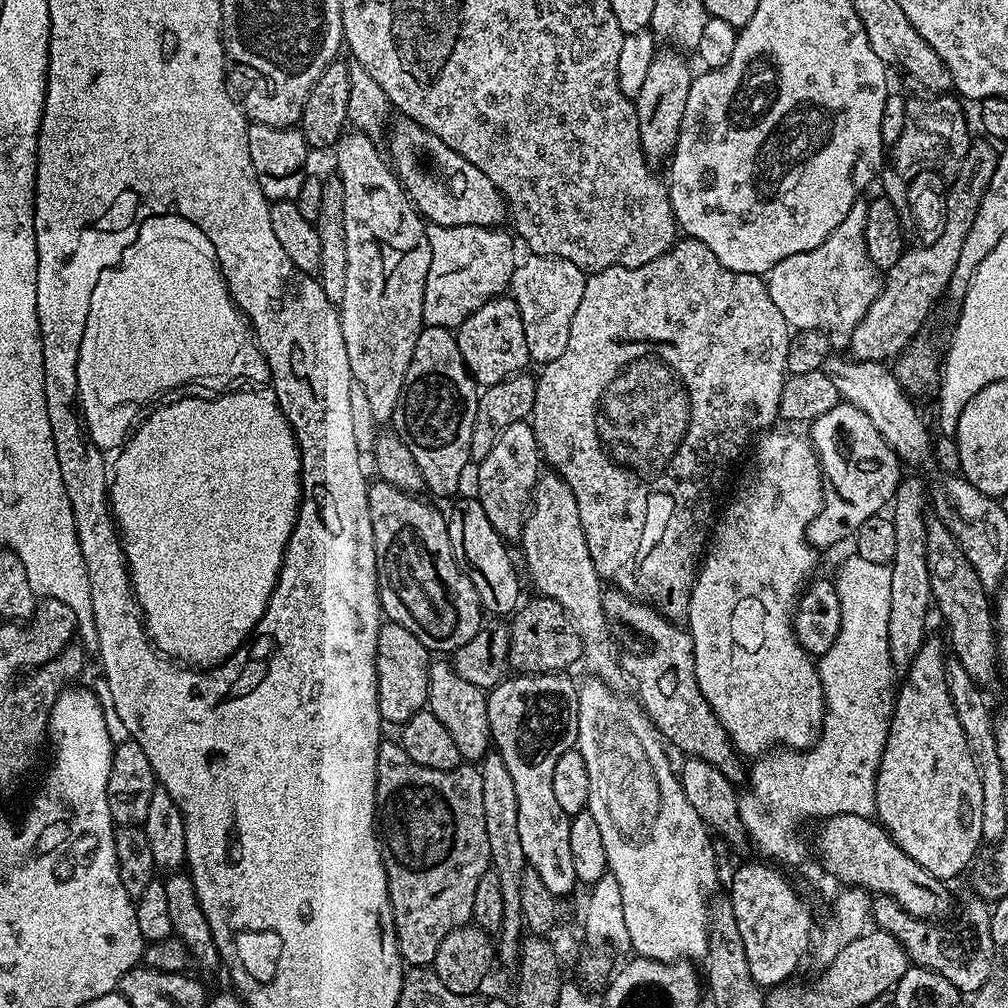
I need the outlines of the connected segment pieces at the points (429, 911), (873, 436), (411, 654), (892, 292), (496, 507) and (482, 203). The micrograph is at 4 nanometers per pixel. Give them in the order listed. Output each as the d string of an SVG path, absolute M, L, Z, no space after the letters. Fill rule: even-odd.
M385 739L376 763L376 814L380 857L386 870L400 957L408 966L431 965L438 946L442 946L442 938L471 921L478 882L482 882L482 874L490 871L492 859L482 810L480 769L464 762L454 770L430 770L430 766L418 766L395 739Z
M841 402L811 421L812 449L820 460L824 503L808 527L808 543L817 550L832 548L851 537L872 516L891 505L902 479L902 461L874 428L874 422L854 404Z
M391 622L381 623L376 651L376 682L378 710L385 725L403 726L414 714L425 711L428 702L428 665L430 653L406 626Z
M984 138L973 139L966 150L966 158L962 158L958 174L946 188L944 233L934 242L909 247L895 266L887 269L878 298L874 298L870 310L866 310L866 318L862 318L850 333L851 355L855 359L895 361L921 335L920 327L927 322L936 299L948 291L954 266L958 266L958 257L962 255L962 242L966 242L966 233L978 214L982 194L986 194L986 186L990 186L990 177L994 175L997 155L995 143Z
M528 420L514 422L514 426L506 426L490 449L490 454L478 462L480 468L476 472L475 499L480 501L482 510L486 510L486 518L490 518L490 526L503 536L505 541L516 542L524 530L524 517L532 502L532 491L542 475L542 457L536 435Z
M407 118L393 119L391 128L387 152L391 167L412 205L428 224L495 228L509 219L508 205L494 182L490 182L478 166L470 166L466 158L450 150L442 138L430 134L421 124Z

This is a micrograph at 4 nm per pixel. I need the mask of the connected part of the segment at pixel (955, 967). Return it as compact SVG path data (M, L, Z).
M879 894L872 896L872 915L871 923L875 925L879 931L894 934L901 946L904 947L908 954L909 961L917 968L929 968L938 974L942 974L942 978L946 978L946 982L953 984L955 988L962 994L975 994L980 991L981 986L989 983L993 979L992 963L996 960L998 949L994 938L990 938L990 908L983 899L971 898L955 913L956 921L952 925L944 924L948 922L933 922L931 920L923 920L914 914L910 914L906 910L902 910L902 906L898 906L898 902L894 902L892 896L882 896Z

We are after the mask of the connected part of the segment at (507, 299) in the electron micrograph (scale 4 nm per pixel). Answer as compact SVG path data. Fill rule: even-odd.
M501 294L478 306L478 310L474 310L474 314L470 314L455 329L454 335L468 372L477 385L497 384L508 376L523 373L527 369L524 367L529 367L526 330L522 330L522 314L511 295Z

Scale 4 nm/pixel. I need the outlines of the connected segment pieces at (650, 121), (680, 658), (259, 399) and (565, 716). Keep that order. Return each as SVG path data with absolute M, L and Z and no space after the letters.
M676 50L657 51L654 62L650 62L646 82L642 82L642 90L638 90L634 98L642 148L644 155L652 162L667 161L676 150L676 139L682 126L682 114L686 114L686 98L690 98L690 86L694 79L694 71L692 72L684 56L687 55Z
M615 586L604 592L602 610L606 614L612 641L616 644L620 671L636 683L635 699L665 741L673 749L676 747L685 752L685 757L718 766L730 781L740 782L743 776L745 779L746 772L740 769L741 757L698 686L694 642L687 627L666 619L651 604L628 596Z
M271 386L244 387L246 388L240 388L237 392L228 390L223 394L213 395L216 396L213 400L203 400L200 396L184 396L173 404L161 403L156 406L161 408L153 407L119 449L116 473L113 471L110 476L110 507L116 527L120 529L124 556L128 560L128 574L132 578L132 590L136 593L140 611L144 613L148 639L152 641L156 651L165 657L200 670L223 664L229 656L244 647L248 637L256 629L280 577L284 551L296 525L296 516L300 512L300 447L296 445L296 435L292 433L290 422L284 417L276 391Z
M516 674L501 680L487 698L492 742L510 770L518 794L518 835L525 865L541 876L550 894L564 898L578 888L578 881L570 854L570 817L554 798L554 766L562 754L576 747L577 685L572 685L568 674Z

